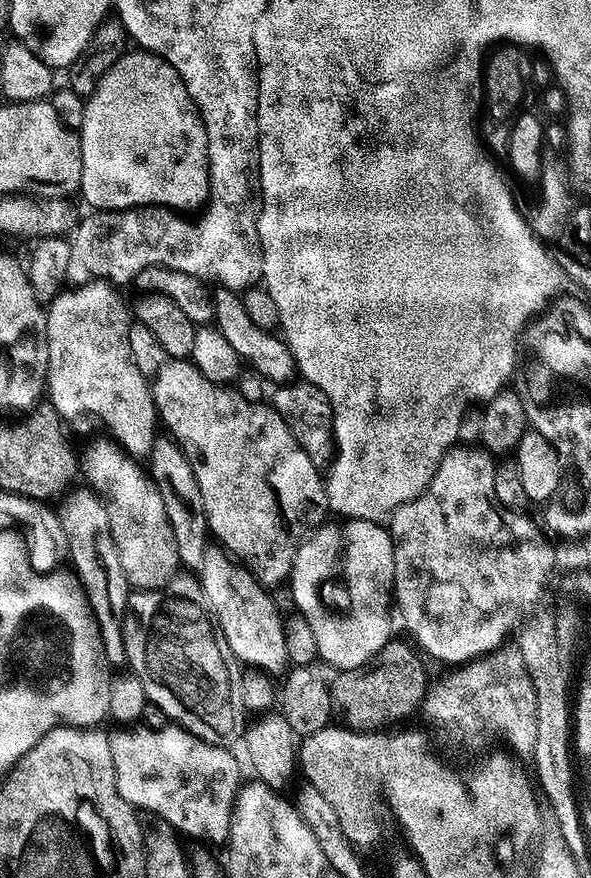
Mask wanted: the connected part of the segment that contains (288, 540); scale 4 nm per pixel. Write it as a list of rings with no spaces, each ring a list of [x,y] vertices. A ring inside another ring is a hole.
[[[139,322],[133,323],[131,327],[129,327],[128,333],[130,334],[130,354],[132,355],[132,360],[138,366],[138,370],[144,377],[150,381],[152,397],[154,398],[154,406],[156,407],[159,423],[162,425],[163,431],[165,428],[165,430],[168,431],[165,433],[179,444],[185,460],[190,462],[190,466],[194,470],[194,478],[198,482],[198,490],[202,494],[202,506],[206,510],[208,531],[214,537],[215,543],[219,545],[223,551],[227,552],[229,556],[239,561],[243,567],[247,568],[261,584],[273,586],[272,584],[280,584],[283,580],[285,583],[292,575],[292,563],[296,557],[296,549],[299,548],[317,528],[321,527],[326,520],[324,512],[326,513],[326,509],[328,508],[328,494],[321,471],[310,462],[310,458],[306,458],[306,454],[298,446],[298,442],[292,436],[292,432],[286,426],[286,422],[276,413],[275,408],[271,406],[257,406],[246,402],[240,395],[233,391],[231,387],[210,382],[191,362],[175,360],[173,356],[166,354],[166,350],[162,350],[162,346],[158,346],[158,340],[154,338],[154,334],[150,334],[150,330],[146,330],[146,326],[142,326]]]

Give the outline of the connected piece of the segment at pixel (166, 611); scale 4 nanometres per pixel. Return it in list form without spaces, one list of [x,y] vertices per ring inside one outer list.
[[[192,574],[184,575],[188,576],[173,576],[162,588],[146,588],[131,593],[128,610],[122,621],[124,658],[127,667],[132,667],[131,675],[140,680],[147,703],[156,712],[166,716],[175,727],[185,728],[190,735],[208,744],[223,745],[224,739],[236,728],[237,709],[234,707],[232,683],[228,677],[229,661],[224,660],[226,652],[218,639],[213,617],[204,603],[199,579]]]

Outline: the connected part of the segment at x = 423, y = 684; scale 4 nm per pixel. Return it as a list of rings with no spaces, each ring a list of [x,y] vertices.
[[[389,642],[384,647],[383,652],[379,652],[372,657],[367,664],[363,664],[361,668],[351,668],[345,672],[336,672],[333,680],[330,680],[331,700],[333,709],[338,713],[345,725],[349,728],[357,730],[378,730],[383,726],[392,726],[395,720],[400,720],[403,716],[408,715],[423,703],[424,693],[430,687],[430,679],[428,680],[428,672],[424,669],[425,661],[418,655],[417,649],[411,643],[396,644],[397,642]]]

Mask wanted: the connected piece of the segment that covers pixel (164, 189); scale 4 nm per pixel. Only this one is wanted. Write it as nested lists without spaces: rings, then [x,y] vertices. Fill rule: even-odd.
[[[128,50],[120,57],[120,60],[114,62],[113,66],[105,75],[98,81],[96,88],[93,90],[91,96],[84,100],[84,116],[78,127],[78,139],[80,141],[80,161],[82,162],[82,174],[80,175],[80,191],[81,197],[85,196],[88,199],[89,209],[92,210],[123,210],[125,208],[135,208],[137,206],[167,206],[172,210],[185,210],[184,208],[196,208],[208,203],[210,197],[208,194],[208,135],[204,129],[204,124],[200,120],[200,114],[192,105],[192,99],[188,97],[186,86],[180,83],[180,76],[173,70],[168,63],[160,56],[155,56],[153,52],[145,52],[143,50]]]

